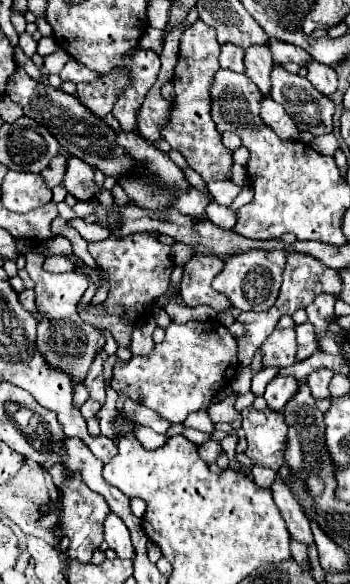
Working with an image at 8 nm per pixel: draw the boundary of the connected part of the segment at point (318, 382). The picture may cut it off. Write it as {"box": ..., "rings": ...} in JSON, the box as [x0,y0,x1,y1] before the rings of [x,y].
{"box":[308,368,334,398],"rings":[[[320,368],[320,370],[314,370],[310,376],[308,376],[308,386],[312,390],[312,396],[314,398],[330,398],[330,380],[332,380],[334,372],[330,372],[328,368]]]}

